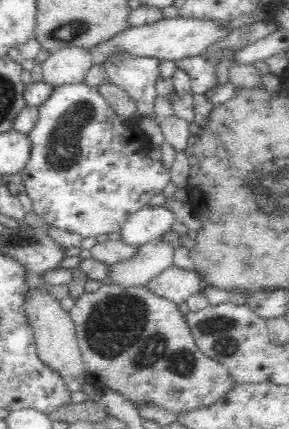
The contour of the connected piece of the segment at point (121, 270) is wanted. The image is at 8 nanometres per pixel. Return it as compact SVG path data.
M164 237L142 246L141 254L131 258L129 262L113 264L113 280L127 286L147 285L149 279L161 270L173 266L173 250L177 246Z

